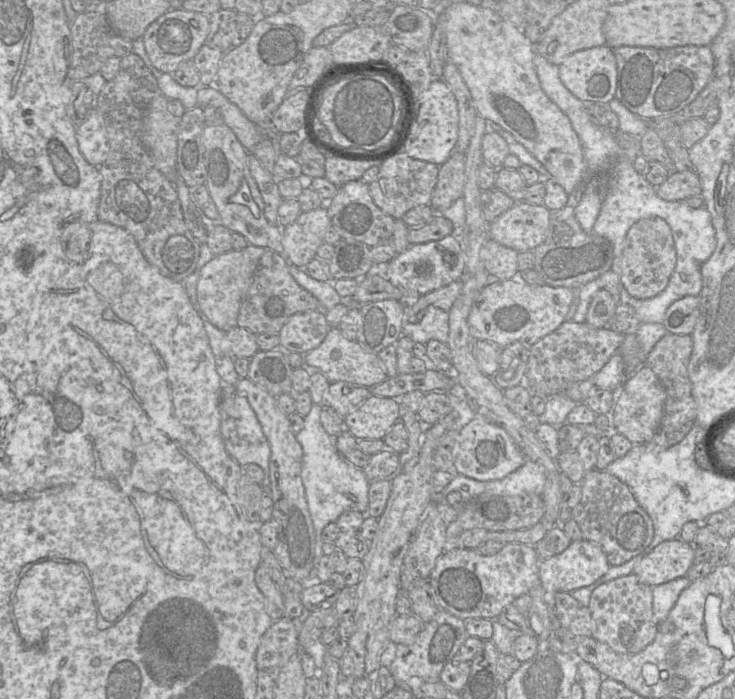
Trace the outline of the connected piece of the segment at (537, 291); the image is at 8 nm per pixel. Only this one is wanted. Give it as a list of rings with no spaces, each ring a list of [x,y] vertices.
[[[521,272],[509,280],[494,281],[481,290],[472,304],[468,316],[470,333],[477,340],[493,342],[502,348],[515,341],[532,345],[565,321],[577,290],[548,284],[530,285],[521,279]]]

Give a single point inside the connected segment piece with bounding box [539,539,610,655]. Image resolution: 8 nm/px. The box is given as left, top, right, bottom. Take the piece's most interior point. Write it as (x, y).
(582, 563)

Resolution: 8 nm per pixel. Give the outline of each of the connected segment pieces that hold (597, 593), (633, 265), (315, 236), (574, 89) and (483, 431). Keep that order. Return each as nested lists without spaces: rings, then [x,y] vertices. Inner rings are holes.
[[[631,573],[594,589],[588,604],[594,621],[592,637],[620,654],[636,654],[647,647],[655,639],[658,630],[653,616],[652,588]]]
[[[660,217],[644,218],[634,223],[624,242],[620,281],[637,299],[653,298],[668,285],[676,266],[676,249],[669,225]]]
[[[322,206],[302,212],[294,222],[282,227],[282,254],[289,264],[304,268],[314,259],[330,225],[328,211]]]
[[[603,45],[576,51],[559,65],[559,76],[563,85],[579,100],[608,104],[615,98],[617,86],[617,63],[613,49]]]
[[[475,416],[459,431],[459,446],[454,461],[454,472],[478,481],[497,480],[521,467],[527,460],[511,435],[503,428]]]

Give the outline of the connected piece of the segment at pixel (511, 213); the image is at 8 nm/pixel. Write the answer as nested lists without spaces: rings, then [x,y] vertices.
[[[516,202],[488,225],[488,236],[518,253],[533,251],[546,238],[550,213],[544,204]]]

